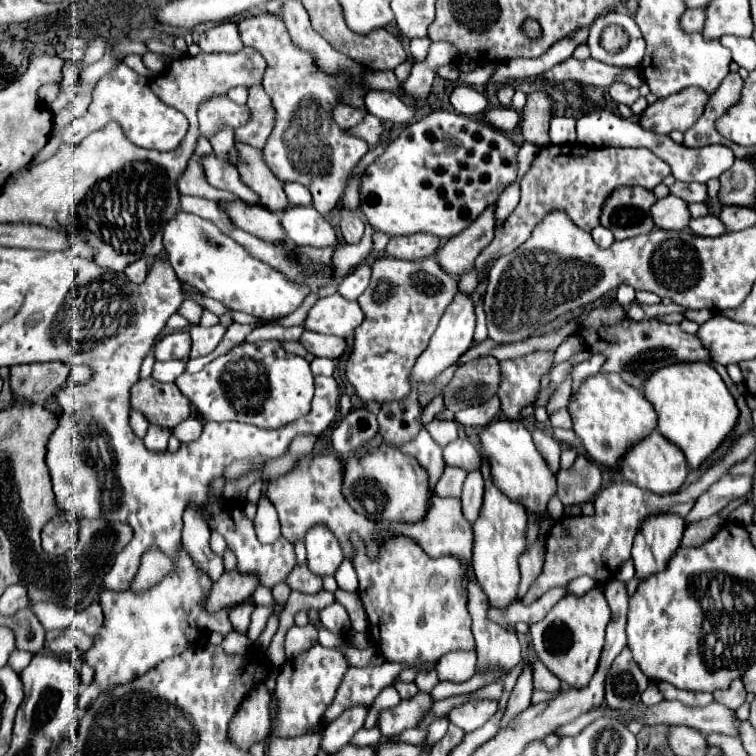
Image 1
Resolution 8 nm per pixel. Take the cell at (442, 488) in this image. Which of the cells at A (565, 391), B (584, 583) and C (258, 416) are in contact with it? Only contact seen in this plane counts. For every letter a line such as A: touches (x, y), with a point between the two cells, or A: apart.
A: apart
B: apart
C: apart

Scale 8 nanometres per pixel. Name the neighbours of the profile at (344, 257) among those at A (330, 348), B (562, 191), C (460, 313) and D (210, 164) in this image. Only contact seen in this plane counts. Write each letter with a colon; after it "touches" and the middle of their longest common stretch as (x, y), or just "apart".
A: apart
B: apart
C: apart
D: apart

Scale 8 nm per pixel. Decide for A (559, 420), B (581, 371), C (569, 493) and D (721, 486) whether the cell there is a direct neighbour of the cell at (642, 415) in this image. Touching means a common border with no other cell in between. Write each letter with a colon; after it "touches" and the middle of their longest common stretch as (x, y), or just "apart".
A: touches (571, 417)
B: touches (583, 382)
C: touches (592, 460)
D: apart

